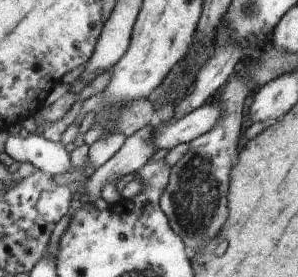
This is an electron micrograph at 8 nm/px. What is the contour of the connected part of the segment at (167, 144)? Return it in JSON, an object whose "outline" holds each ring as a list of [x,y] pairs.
{"outline":[[[221,100],[202,105],[176,123],[170,123],[170,125],[158,124],[156,126],[158,131],[154,135],[156,149],[166,149],[170,152],[178,145],[191,143],[204,133],[212,131],[212,127],[216,127],[216,123],[220,123],[220,119],[222,119],[220,115],[222,115]]]}

